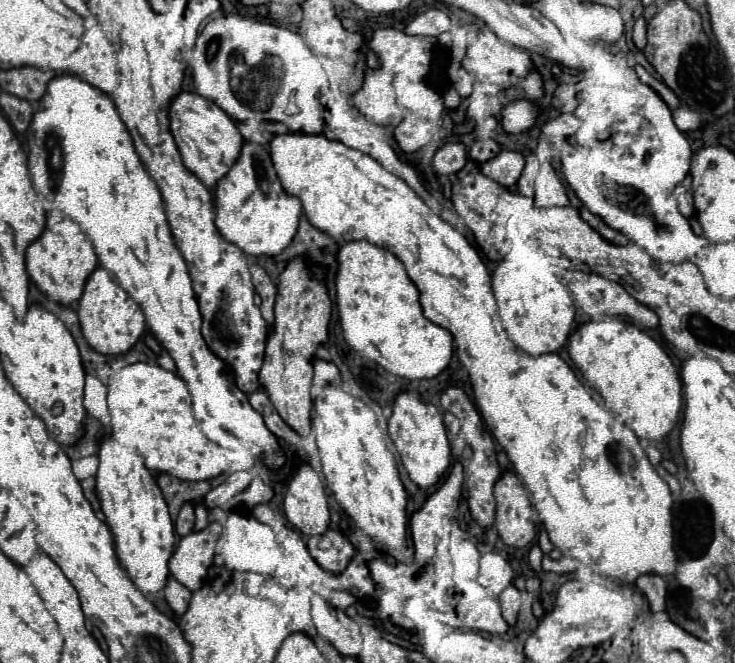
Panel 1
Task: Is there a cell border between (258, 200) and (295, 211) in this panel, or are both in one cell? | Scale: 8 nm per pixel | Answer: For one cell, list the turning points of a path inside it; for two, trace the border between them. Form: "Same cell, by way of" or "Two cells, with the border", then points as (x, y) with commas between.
Same cell, by way of (276, 215)

